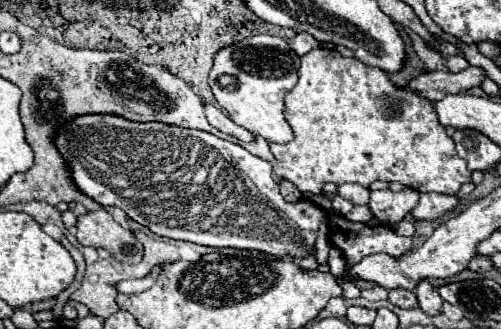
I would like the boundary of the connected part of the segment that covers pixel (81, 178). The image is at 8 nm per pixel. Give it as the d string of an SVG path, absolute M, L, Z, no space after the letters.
M86 114L70 120L58 130L56 146L64 160L70 164L72 178L78 190L88 194L102 206L122 208L126 216L164 238L186 240L212 248L232 246L244 250L260 250L272 256L304 258L314 250L318 224L328 222L330 242L342 250L346 258L346 268L376 252L402 256L412 248L412 238L394 234L390 226L370 228L362 222L348 222L340 214L330 214L328 218L314 202L306 198L294 204L286 202L280 194L276 180L272 178L272 166L266 160L252 156L238 144L232 144L202 130L188 130L162 122L130 122L114 114Z

